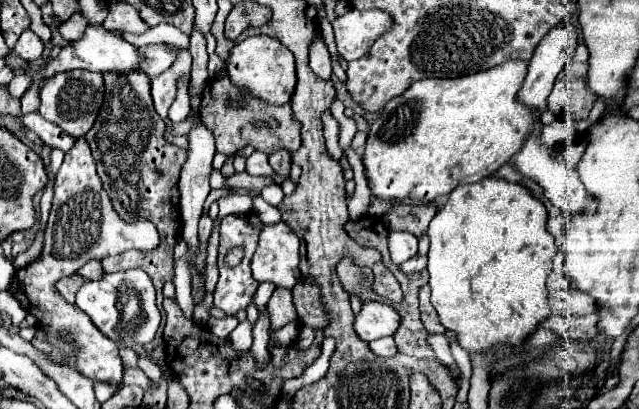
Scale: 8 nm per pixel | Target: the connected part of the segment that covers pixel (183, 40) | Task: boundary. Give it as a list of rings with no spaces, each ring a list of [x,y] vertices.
[[[165,23],[152,27],[141,35],[124,33],[123,39],[136,47],[167,43],[186,50],[189,50],[190,43],[188,35],[182,33],[178,28]]]

